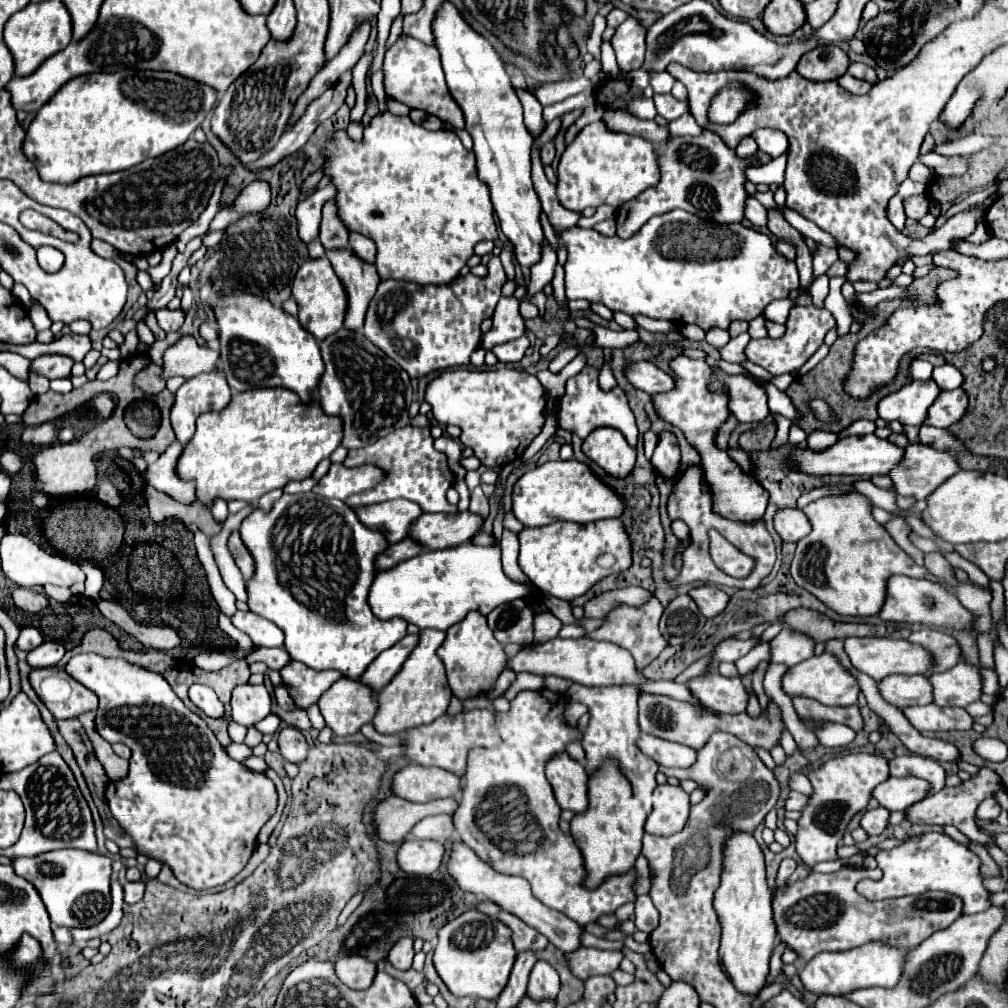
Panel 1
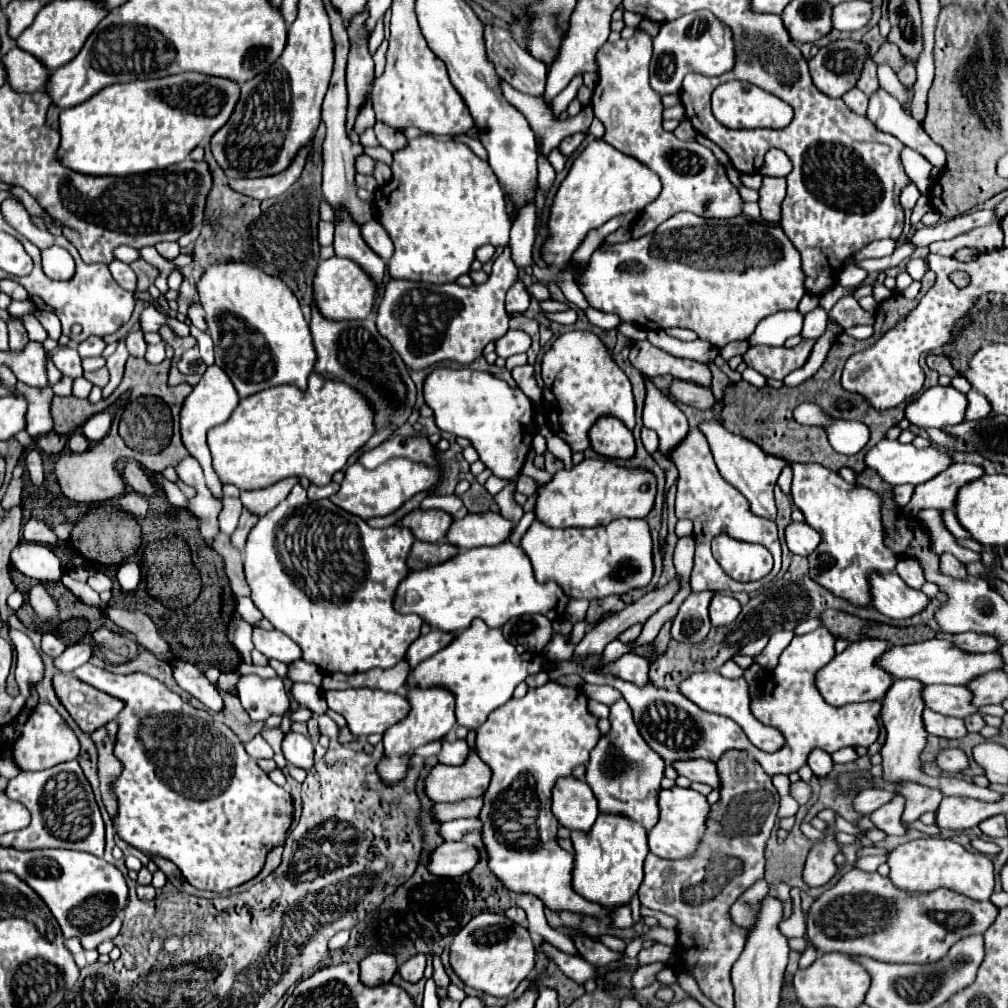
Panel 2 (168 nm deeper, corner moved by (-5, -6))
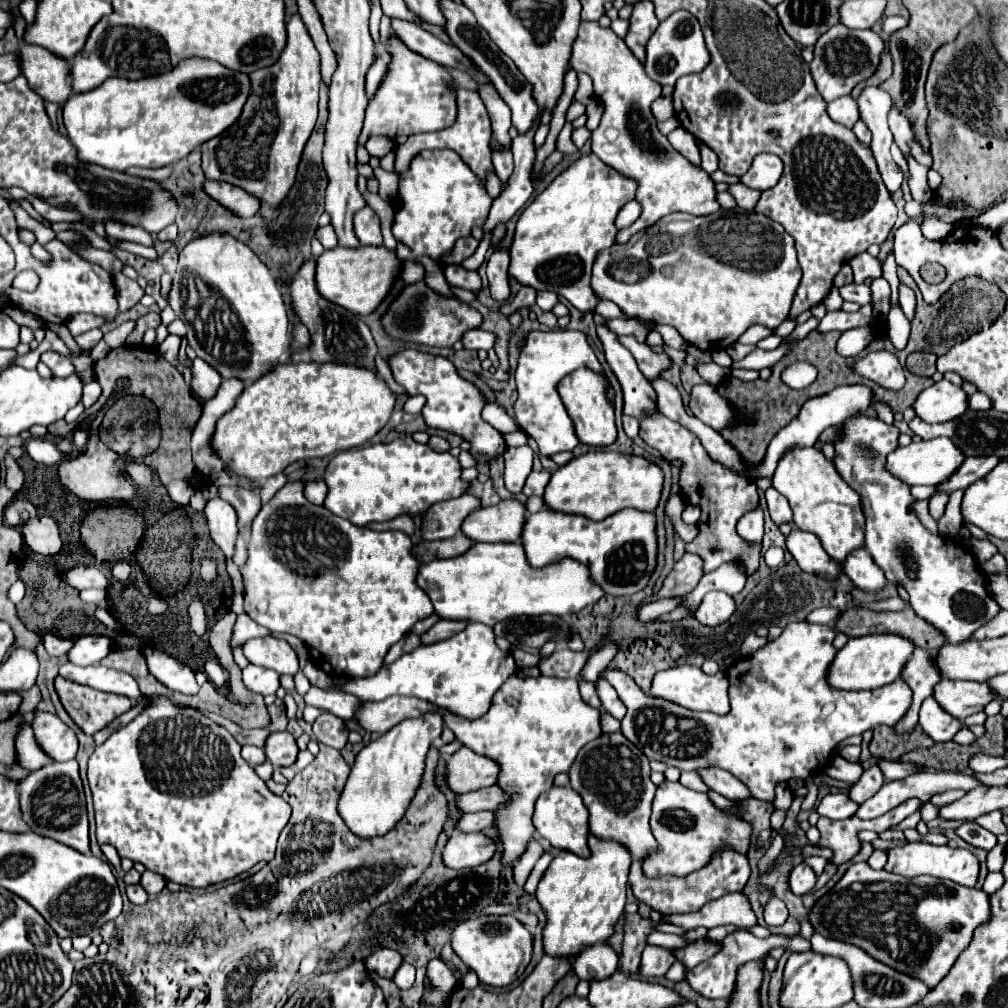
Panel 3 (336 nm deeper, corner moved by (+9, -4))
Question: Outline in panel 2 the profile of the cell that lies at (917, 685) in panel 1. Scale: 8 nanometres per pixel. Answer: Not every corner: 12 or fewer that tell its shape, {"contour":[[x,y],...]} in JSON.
{"contour":[[924,686],[928,708],[964,718],[976,710],[966,686]]}

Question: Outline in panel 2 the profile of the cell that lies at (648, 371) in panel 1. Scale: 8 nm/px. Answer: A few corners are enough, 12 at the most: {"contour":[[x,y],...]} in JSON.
{"contour":[[672,380],[670,396],[678,402],[712,408],[714,394],[706,388]]}

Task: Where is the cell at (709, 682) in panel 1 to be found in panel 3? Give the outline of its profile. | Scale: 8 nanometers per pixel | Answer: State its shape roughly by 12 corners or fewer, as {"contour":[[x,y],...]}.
{"contour":[[676,666],[654,676],[650,694],[684,706],[728,714],[724,672]]}

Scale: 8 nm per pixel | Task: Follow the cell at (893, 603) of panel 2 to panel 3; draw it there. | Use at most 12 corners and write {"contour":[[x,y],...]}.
{"contour":[[864,548],[846,556],[844,572],[866,592],[880,592],[884,574]]}

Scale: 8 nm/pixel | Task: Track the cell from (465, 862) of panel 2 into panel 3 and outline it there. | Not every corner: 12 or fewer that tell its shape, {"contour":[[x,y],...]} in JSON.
{"contour":[[482,832],[454,834],[444,848],[444,864],[474,868],[496,854]]}

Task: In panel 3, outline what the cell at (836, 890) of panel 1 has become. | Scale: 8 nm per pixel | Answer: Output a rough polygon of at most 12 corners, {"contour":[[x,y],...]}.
{"contour":[[858,862],[822,936],[934,988],[990,920],[984,890]]}

